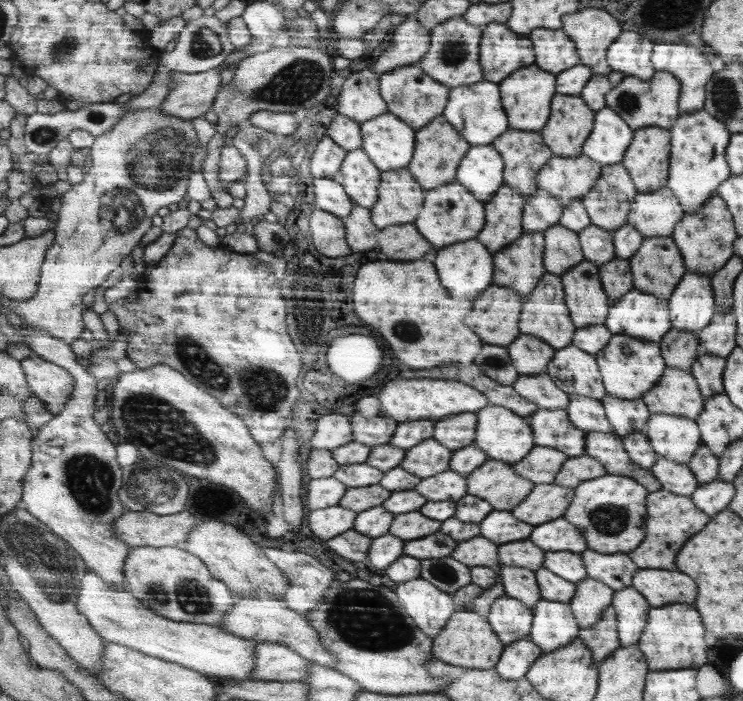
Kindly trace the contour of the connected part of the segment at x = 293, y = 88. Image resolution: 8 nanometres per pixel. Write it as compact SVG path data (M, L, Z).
M274 47L265 52L256 53L242 59L232 76L232 81L220 86L216 91L210 116L215 120L216 135L207 147L208 156L204 159L204 169L201 171L210 189L211 202L218 208L233 207L232 195L226 191L226 186L219 180L219 155L226 142L226 131L236 125L246 125L252 114L258 111L279 113L294 113L304 100L316 94L322 86L326 74L332 74L332 60L322 48L316 47Z

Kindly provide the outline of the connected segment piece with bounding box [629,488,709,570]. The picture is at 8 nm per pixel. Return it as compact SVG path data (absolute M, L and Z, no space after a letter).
M662 488L649 493L645 540L629 553L629 557L639 569L670 568L672 570L678 550L684 546L688 538L692 538L692 534L700 532L706 526L708 516L705 511L697 507L690 496L678 496Z

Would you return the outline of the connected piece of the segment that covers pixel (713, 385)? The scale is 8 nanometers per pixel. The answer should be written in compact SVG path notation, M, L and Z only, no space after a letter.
M705 354L698 356L690 368L699 386L701 395L708 399L716 394L724 393L723 378L726 357L710 356Z

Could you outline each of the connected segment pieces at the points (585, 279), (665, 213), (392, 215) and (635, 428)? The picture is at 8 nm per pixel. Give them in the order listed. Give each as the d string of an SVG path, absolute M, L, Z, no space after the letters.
M582 261L562 275L565 302L577 328L605 324L611 304L601 282L600 266Z
M668 186L654 192L638 192L627 223L644 238L671 236L685 214L673 195Z
M407 169L382 171L378 199L371 209L373 222L382 228L414 222L424 204L420 186Z
M604 395L600 402L604 405L608 422L614 426L612 433L621 437L632 432L641 432L651 416L645 402L640 398L622 400L622 398Z

